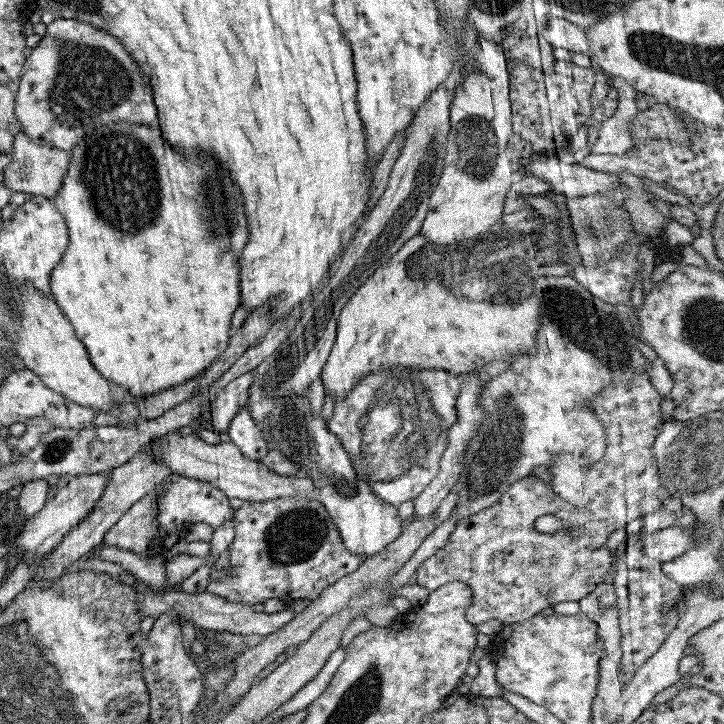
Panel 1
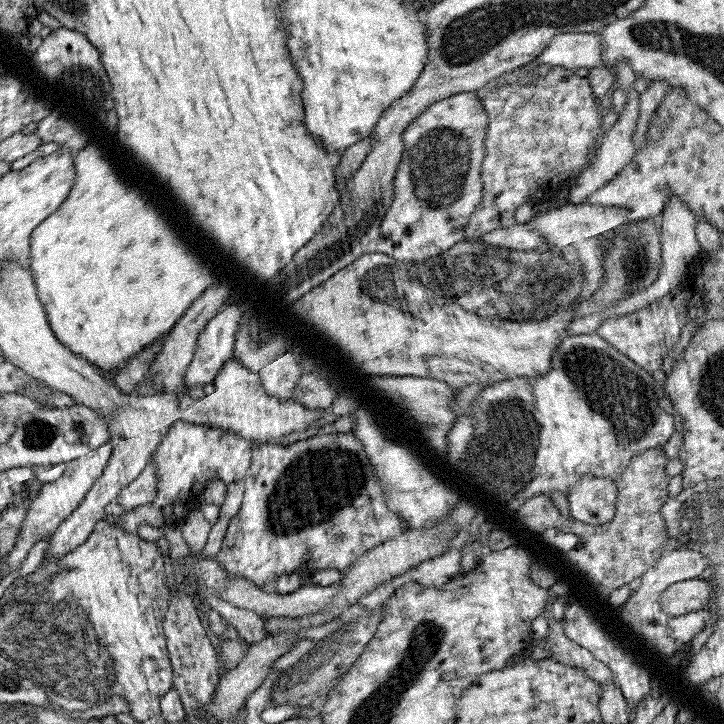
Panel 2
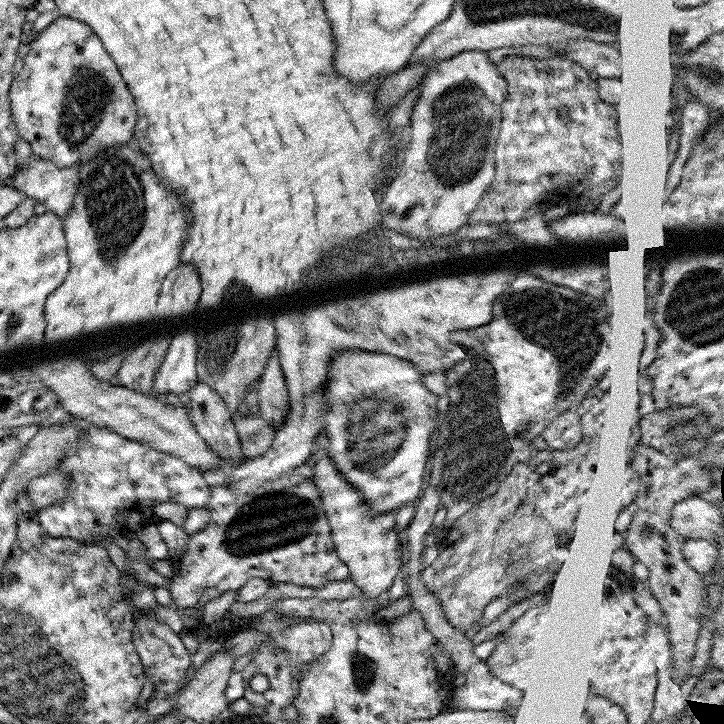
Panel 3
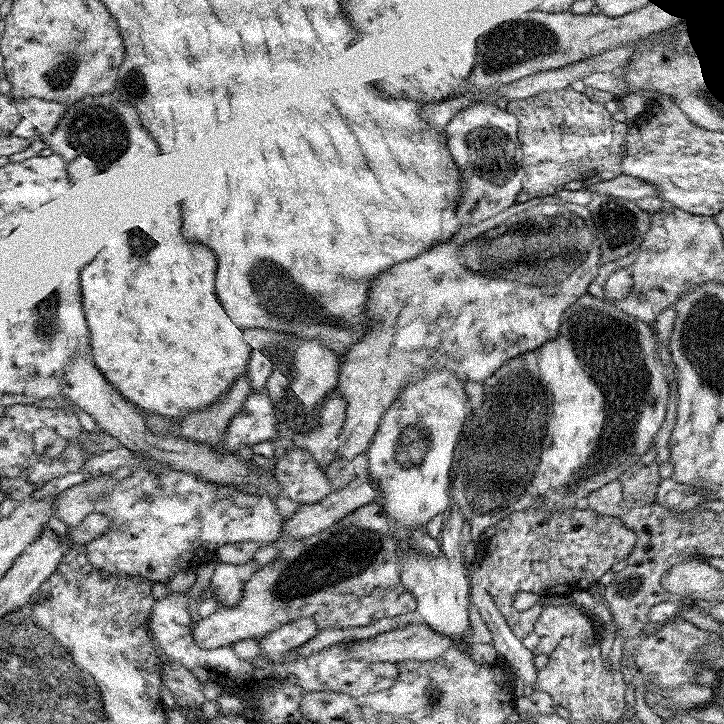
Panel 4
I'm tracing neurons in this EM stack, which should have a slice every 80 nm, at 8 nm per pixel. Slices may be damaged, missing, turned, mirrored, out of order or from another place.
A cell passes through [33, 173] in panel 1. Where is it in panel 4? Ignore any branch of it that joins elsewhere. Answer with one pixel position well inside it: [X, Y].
[38, 116]

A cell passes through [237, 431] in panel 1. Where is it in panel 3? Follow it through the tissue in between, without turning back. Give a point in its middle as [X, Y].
[212, 419]

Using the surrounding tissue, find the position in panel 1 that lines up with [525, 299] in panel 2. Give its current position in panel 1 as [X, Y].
[517, 286]

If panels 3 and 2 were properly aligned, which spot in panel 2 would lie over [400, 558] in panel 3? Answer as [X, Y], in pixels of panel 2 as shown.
[472, 518]

